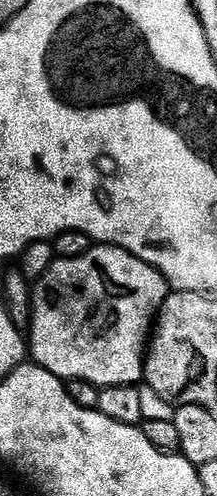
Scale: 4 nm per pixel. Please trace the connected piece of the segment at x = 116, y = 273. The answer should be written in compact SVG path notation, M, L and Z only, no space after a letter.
M95 244L76 258L56 257L34 283L31 292L30 357L34 365L43 366L64 380L92 382L100 388L142 383L149 339L168 293L169 287L161 271L120 246Z

